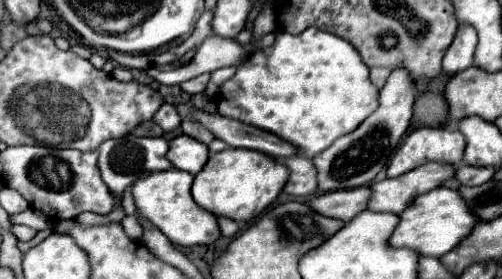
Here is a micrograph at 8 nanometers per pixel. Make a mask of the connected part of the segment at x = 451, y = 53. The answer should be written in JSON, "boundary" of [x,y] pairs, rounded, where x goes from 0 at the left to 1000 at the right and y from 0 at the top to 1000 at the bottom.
{"boundary":[[[912,97],[900,161],[892,168],[880,219],[880,269],[908,269],[940,240],[940,204],[948,176],[948,111],[940,97]]]}

